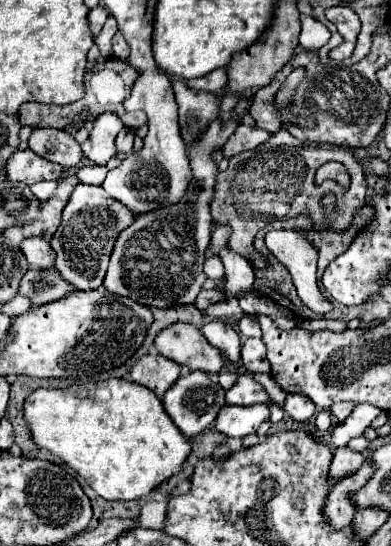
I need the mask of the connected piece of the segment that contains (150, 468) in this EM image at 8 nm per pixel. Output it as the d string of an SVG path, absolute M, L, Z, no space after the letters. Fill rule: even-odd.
M106 379L106 381L98 381L98 383L88 383L86 387L82 385L72 385L72 387L66 387L66 389L38 389L34 391L28 399L26 399L26 405L24 405L24 417L26 417L26 423L30 427L30 433L32 433L32 439L38 447L42 449L48 449L50 453L58 455L70 469L74 469L80 477L84 477L84 481L106 501L134 501L134 499L140 499L140 497L146 497L150 495L160 483L168 481L172 475L180 473L182 471L182 465L184 461L188 459L190 451L192 451L192 445L190 441L180 433L180 429L174 425L174 421L170 419L168 413L164 413L164 405L162 401L150 393L150 389L142 387L142 385L136 385L132 381L126 381L126 379Z

